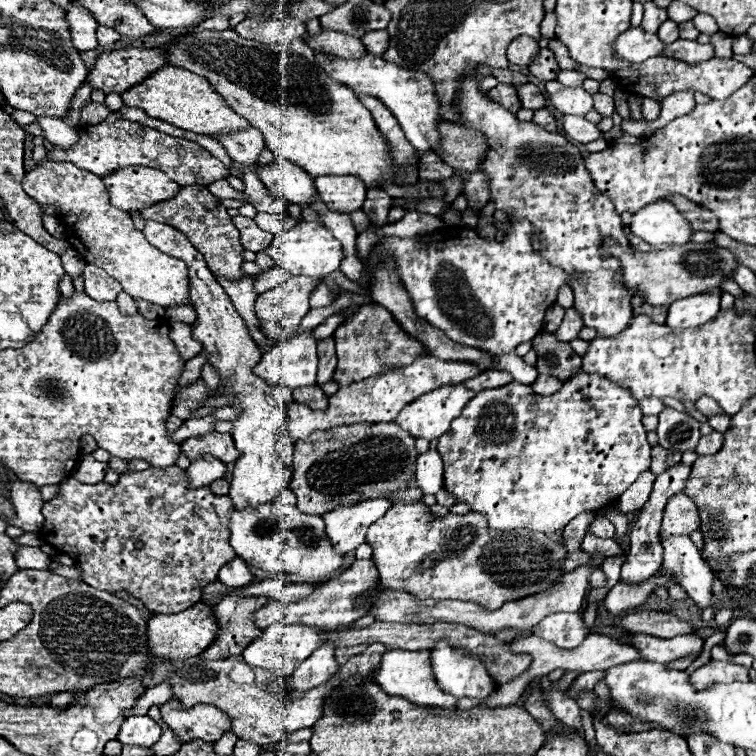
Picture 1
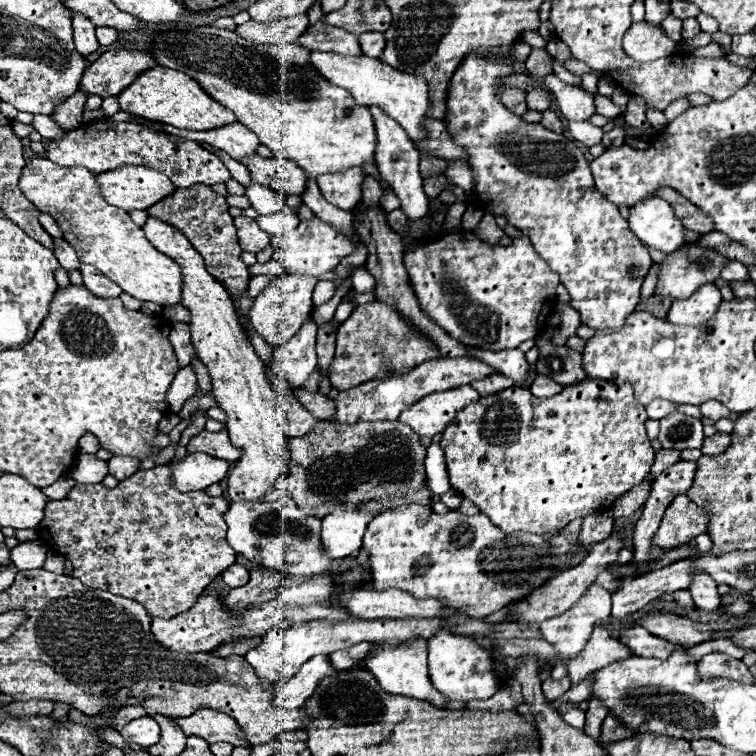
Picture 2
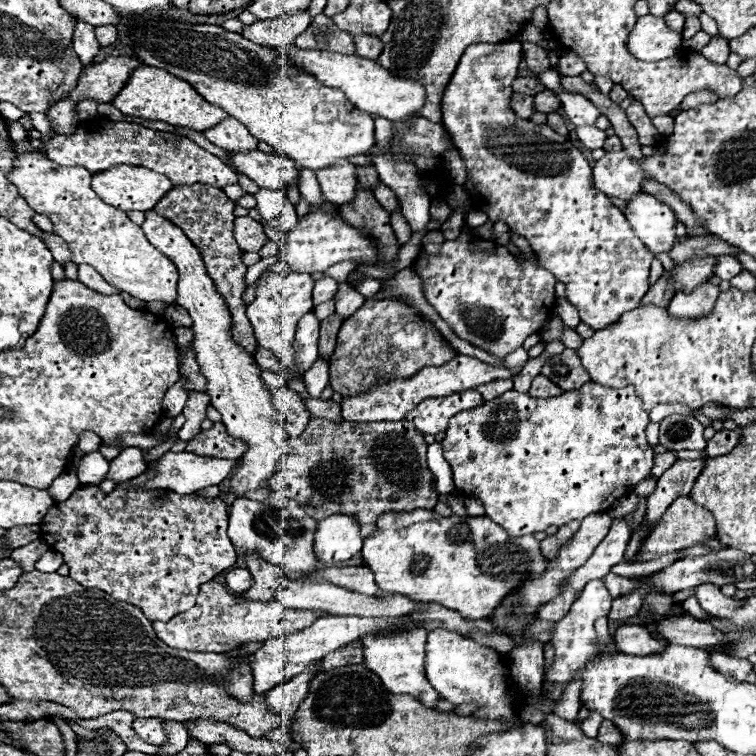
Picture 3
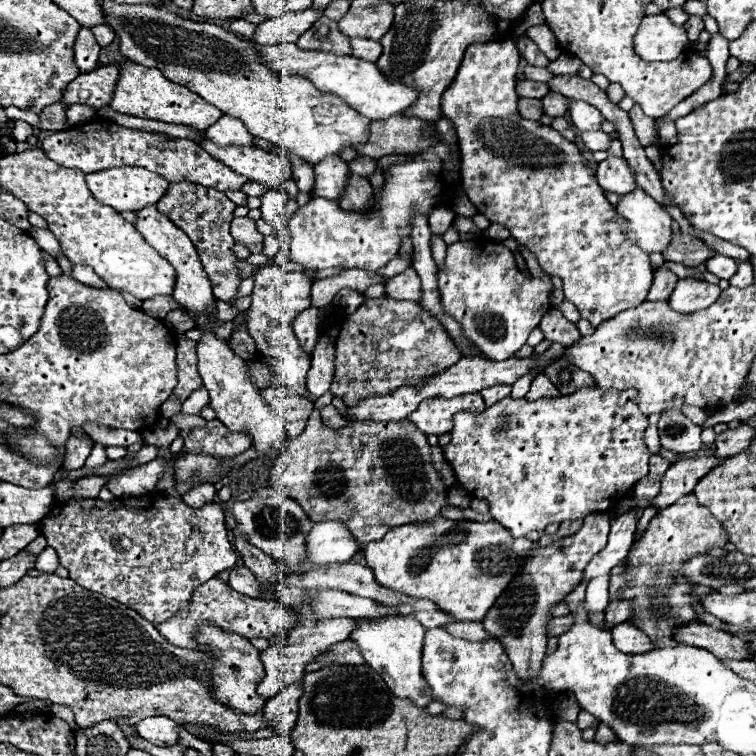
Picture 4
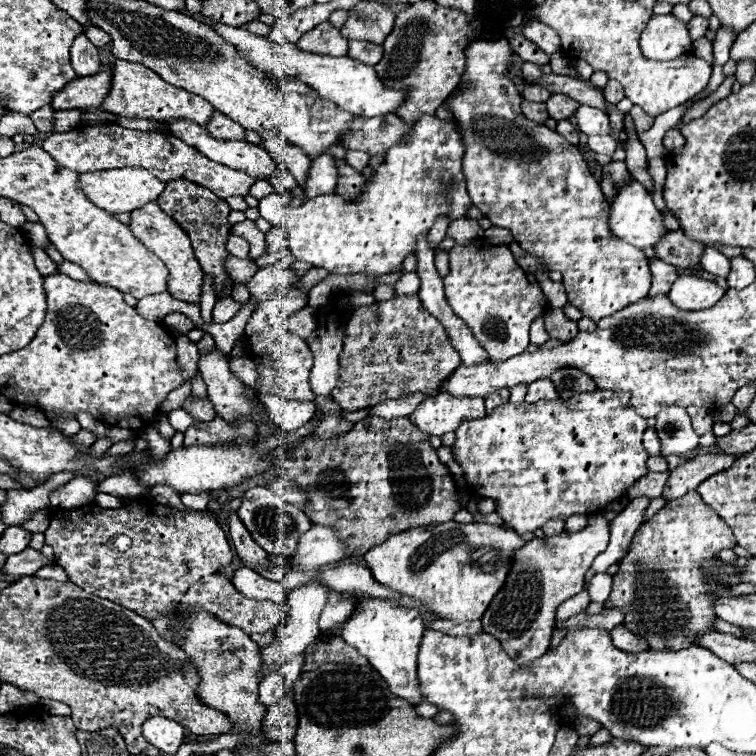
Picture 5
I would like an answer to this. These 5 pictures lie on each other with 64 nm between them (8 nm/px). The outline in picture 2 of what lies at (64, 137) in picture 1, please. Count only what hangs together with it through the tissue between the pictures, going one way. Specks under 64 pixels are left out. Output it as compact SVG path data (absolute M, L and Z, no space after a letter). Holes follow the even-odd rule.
M34 114L32 126L34 126L34 130L38 130L41 136L48 138L48 140L56 140L56 138L66 134L62 128L58 128L58 124L50 116L44 114Z

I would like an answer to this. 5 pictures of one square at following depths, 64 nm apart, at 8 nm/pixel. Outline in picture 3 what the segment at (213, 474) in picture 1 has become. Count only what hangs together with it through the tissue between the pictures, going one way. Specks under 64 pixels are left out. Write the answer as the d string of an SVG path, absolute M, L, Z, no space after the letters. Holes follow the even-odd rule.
M166 452L156 466L148 468L156 474L142 486L144 490L168 488L176 494L192 494L200 488L220 484L240 460L218 460L196 456L190 452Z

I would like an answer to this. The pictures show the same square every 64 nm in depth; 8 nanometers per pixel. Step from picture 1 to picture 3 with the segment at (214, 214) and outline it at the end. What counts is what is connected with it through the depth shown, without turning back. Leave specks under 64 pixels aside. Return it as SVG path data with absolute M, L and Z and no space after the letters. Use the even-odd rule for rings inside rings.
M174 186L174 190L170 190L154 206L154 210L158 214L166 216L178 228L182 228L184 234L192 240L192 244L200 250L208 276L214 280L218 294L224 298L224 302L230 308L232 322L234 322L232 336L236 338L236 342L240 342L240 346L244 346L244 350L248 350L248 354L254 354L258 344L252 334L252 326L246 318L246 306L242 304L246 266L242 264L240 248L232 236L232 230L234 230L232 222L236 218L234 208L236 208L236 204L222 190L216 190L214 186Z

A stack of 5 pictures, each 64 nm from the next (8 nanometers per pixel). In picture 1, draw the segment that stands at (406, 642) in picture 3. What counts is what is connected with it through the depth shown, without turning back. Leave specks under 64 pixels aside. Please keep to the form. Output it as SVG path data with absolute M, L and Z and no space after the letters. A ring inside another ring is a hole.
M386 650L380 660L380 670L376 670L376 682L382 686L382 690L390 696L402 696L418 706L436 706L436 708L448 708L454 710L456 698L442 692L436 686L432 666L430 666L430 652L422 650L420 654L408 654L406 650Z

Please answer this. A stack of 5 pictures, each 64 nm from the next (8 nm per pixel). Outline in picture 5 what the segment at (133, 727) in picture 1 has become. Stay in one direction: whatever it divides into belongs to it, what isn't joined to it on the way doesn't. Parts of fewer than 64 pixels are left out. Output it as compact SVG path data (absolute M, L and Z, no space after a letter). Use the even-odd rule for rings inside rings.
M150 718L142 726L144 736L150 744L154 744L164 754L176 754L182 742L186 740L184 728L178 722L172 722L168 718Z

